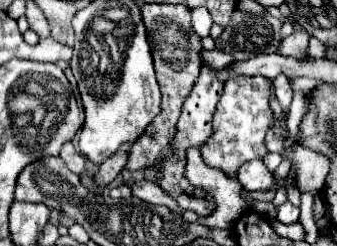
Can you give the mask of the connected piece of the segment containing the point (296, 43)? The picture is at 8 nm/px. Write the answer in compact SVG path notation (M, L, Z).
M293 31L289 37L285 37L279 45L279 53L283 55L291 55L291 57L305 57L305 49L309 43L309 35L303 31Z

